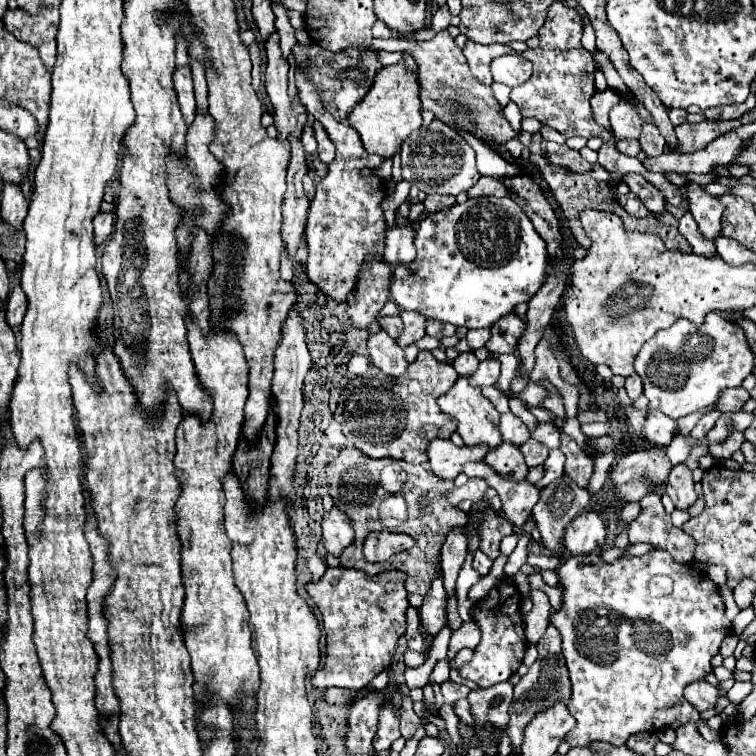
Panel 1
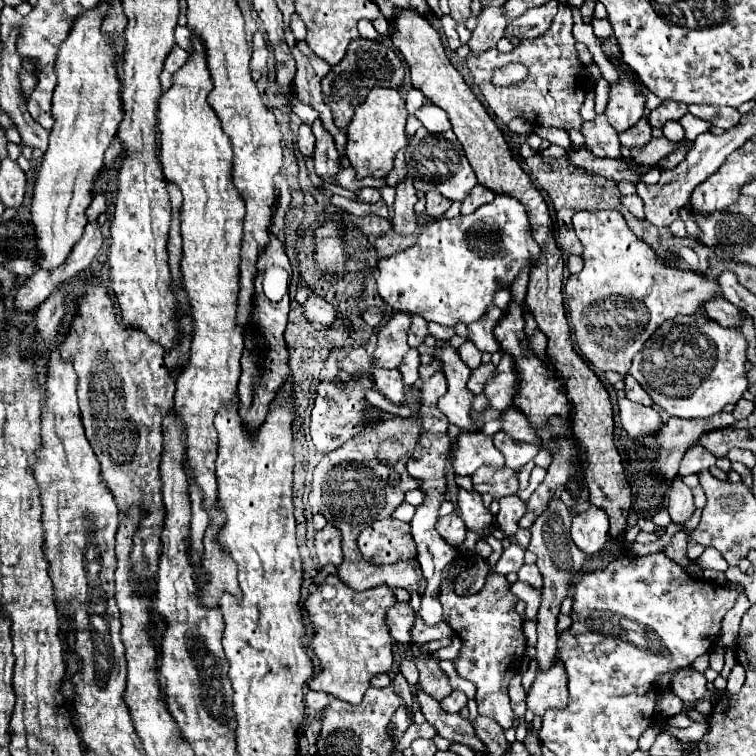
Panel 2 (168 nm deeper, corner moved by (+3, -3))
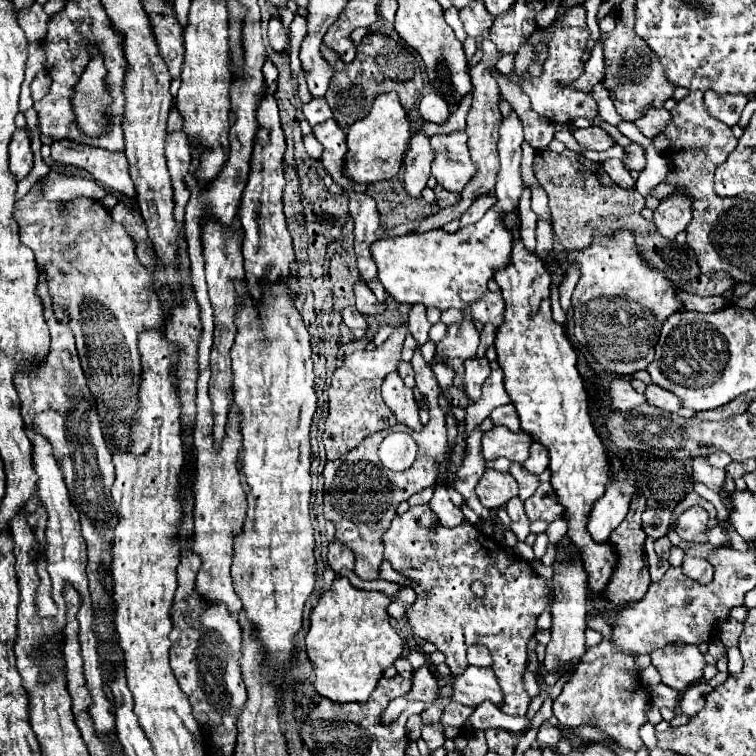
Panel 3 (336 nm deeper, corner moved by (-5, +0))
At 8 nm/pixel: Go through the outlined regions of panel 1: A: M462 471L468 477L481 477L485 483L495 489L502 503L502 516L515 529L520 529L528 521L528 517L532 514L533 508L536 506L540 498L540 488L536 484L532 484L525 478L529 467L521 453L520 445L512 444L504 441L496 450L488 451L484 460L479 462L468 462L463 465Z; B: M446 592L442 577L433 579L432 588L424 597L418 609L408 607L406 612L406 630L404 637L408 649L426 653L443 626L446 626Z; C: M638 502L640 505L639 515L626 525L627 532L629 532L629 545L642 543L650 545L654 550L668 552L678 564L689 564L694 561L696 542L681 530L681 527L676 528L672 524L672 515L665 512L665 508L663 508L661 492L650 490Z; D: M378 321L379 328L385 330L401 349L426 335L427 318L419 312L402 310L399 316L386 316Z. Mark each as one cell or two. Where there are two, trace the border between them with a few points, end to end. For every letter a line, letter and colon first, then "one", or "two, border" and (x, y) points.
A: two, border (483, 460), (509, 479), (517, 480), (524, 478)
B: two, border (418, 609), (422, 628), (433, 635)
C: one
D: two, border (400, 315), (403, 328), (396, 341)

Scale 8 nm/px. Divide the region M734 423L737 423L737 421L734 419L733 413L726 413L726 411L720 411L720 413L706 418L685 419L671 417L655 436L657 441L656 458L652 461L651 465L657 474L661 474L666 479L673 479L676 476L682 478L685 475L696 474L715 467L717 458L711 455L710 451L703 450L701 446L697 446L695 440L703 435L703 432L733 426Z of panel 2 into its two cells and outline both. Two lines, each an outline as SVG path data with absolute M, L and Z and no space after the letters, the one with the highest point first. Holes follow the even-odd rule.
M720 411L706 418L671 417L655 436L656 458L651 465L657 474L661 474L666 479L675 478L687 449L696 445L695 440L703 435L703 432L733 426L734 423L737 421L733 413L726 413L726 411Z
M690 446L682 462L680 462L677 476L682 478L685 475L691 475L691 473L696 474L704 470L709 470L711 467L715 467L716 461L717 458L711 455L710 451L703 450L701 446Z

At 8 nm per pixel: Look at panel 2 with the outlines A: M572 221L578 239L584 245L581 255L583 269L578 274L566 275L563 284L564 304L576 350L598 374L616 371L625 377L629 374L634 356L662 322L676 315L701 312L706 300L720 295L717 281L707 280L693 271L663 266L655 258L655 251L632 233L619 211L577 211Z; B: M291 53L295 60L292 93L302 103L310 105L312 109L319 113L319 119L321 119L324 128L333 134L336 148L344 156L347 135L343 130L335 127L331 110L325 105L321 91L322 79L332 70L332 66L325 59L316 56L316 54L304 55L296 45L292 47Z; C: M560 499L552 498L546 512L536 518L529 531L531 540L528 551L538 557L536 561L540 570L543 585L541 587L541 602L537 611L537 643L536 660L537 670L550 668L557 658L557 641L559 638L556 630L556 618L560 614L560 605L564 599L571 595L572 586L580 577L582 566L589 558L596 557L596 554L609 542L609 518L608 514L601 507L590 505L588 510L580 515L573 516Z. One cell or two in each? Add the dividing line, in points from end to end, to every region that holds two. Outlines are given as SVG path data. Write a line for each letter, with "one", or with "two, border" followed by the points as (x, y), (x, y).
A: one
B: one
C: two, border (573, 516), (569, 531), (571, 540), (589, 557)

